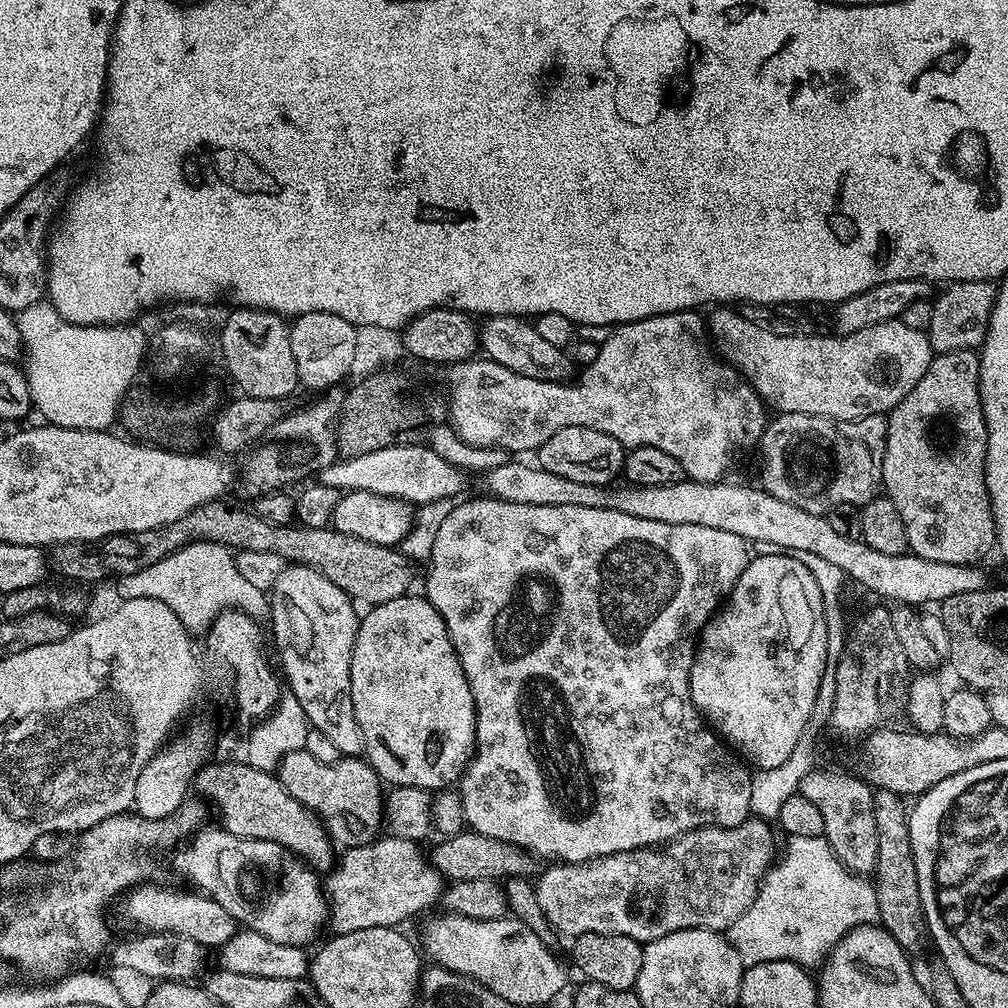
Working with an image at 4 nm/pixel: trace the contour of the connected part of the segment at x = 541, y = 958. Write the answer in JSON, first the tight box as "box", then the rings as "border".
{"box":[424,914,568,1006],"border":[[[455,914],[436,916],[424,928],[424,948],[433,965],[477,980],[513,1006],[548,1004],[568,984],[564,964],[544,945],[535,927],[515,918],[474,920]]]}

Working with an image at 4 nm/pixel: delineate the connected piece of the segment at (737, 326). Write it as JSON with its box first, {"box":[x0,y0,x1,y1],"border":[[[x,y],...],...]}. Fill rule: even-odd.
{"box":[706,306,933,422],"border":[[[720,306],[706,323],[711,339],[719,355],[731,364],[745,380],[751,384],[764,401],[772,404],[780,414],[797,412],[811,416],[825,416],[837,422],[855,422],[865,416],[879,416],[891,413],[898,407],[902,398],[918,386],[926,374],[933,358],[932,343],[921,329],[911,328],[898,318],[858,330],[849,336],[808,336],[809,334],[786,335],[776,334],[771,327],[763,323],[747,320],[739,311],[731,312],[731,307]]]}

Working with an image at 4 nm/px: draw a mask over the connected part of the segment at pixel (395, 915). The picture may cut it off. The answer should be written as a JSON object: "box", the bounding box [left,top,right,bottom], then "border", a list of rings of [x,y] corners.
{"box":[323,834,446,932],"border":[[[391,834],[371,844],[349,848],[336,869],[323,881],[327,915],[332,932],[353,932],[363,928],[396,928],[403,920],[424,912],[441,899],[446,881],[420,854],[417,841],[403,840]]]}

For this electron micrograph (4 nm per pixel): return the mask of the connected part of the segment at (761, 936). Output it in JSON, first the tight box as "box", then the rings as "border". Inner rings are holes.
{"box":[726,836,880,970],"border":[[[793,836],[787,843],[788,853],[786,853],[781,860],[779,857],[779,859],[773,863],[772,867],[768,869],[764,879],[760,881],[760,889],[754,898],[754,902],[746,910],[746,914],[742,914],[742,918],[738,918],[738,922],[734,922],[734,926],[728,929],[726,935],[728,941],[734,946],[738,958],[745,966],[757,964],[758,962],[770,962],[771,960],[793,960],[793,962],[803,966],[805,969],[816,970],[823,965],[833,946],[835,946],[847,932],[852,931],[854,928],[863,928],[865,926],[876,926],[880,924],[880,911],[878,910],[876,889],[867,879],[865,879],[865,877],[858,876],[855,872],[851,872],[851,870],[837,858],[834,849],[829,846],[827,840],[825,840],[823,836],[819,836],[818,838],[798,838],[797,836]]]}

